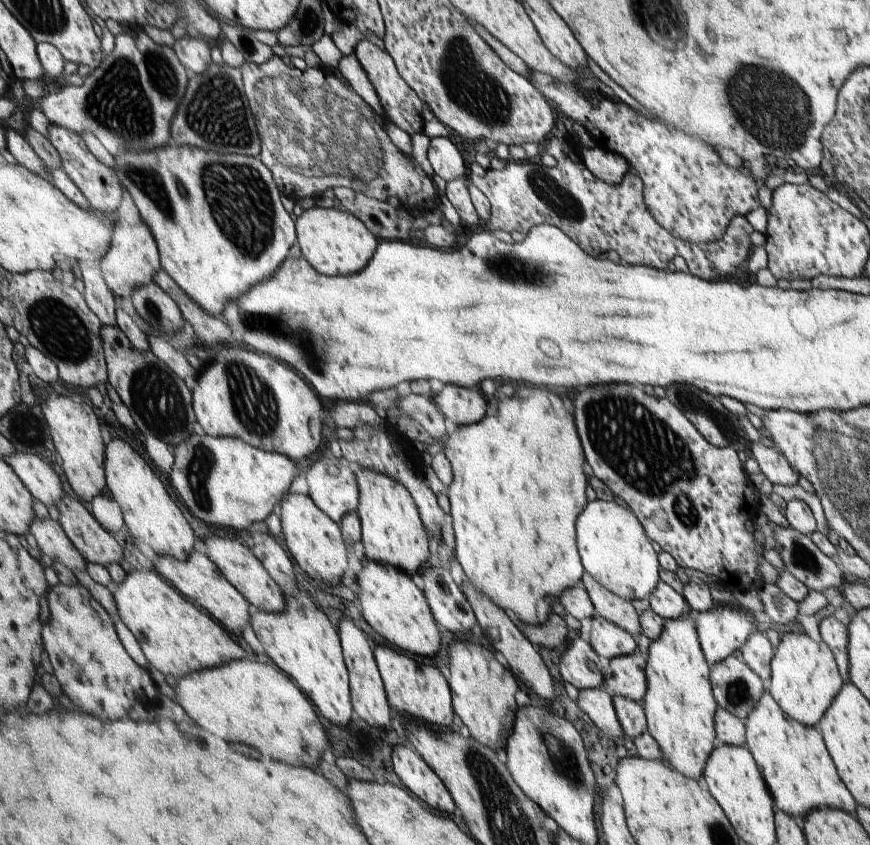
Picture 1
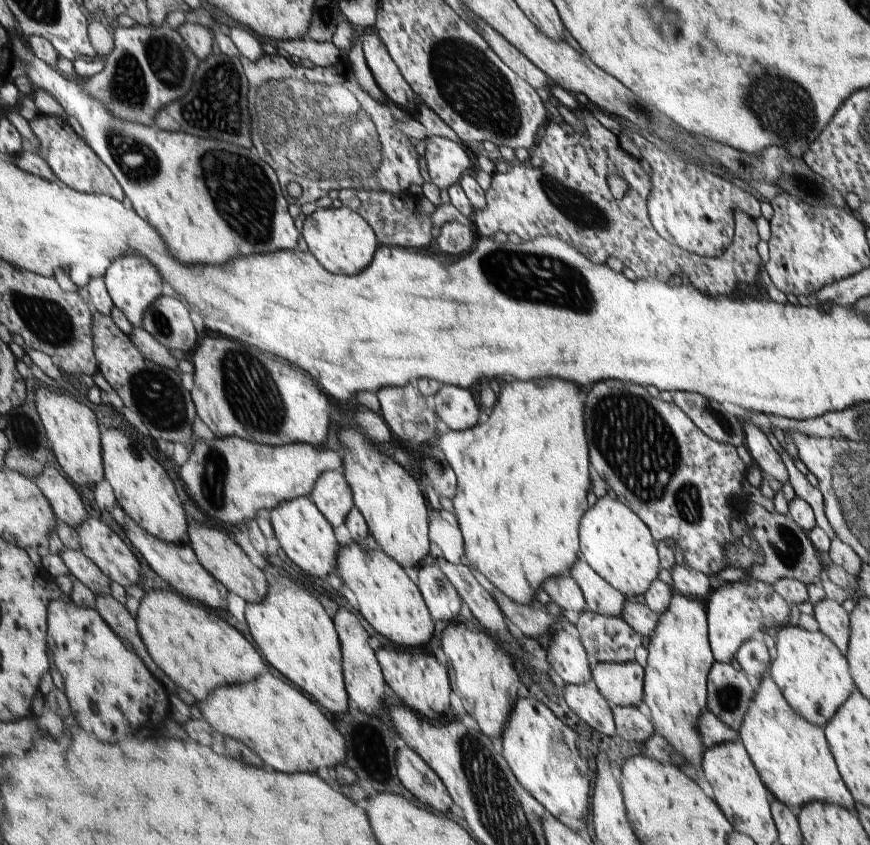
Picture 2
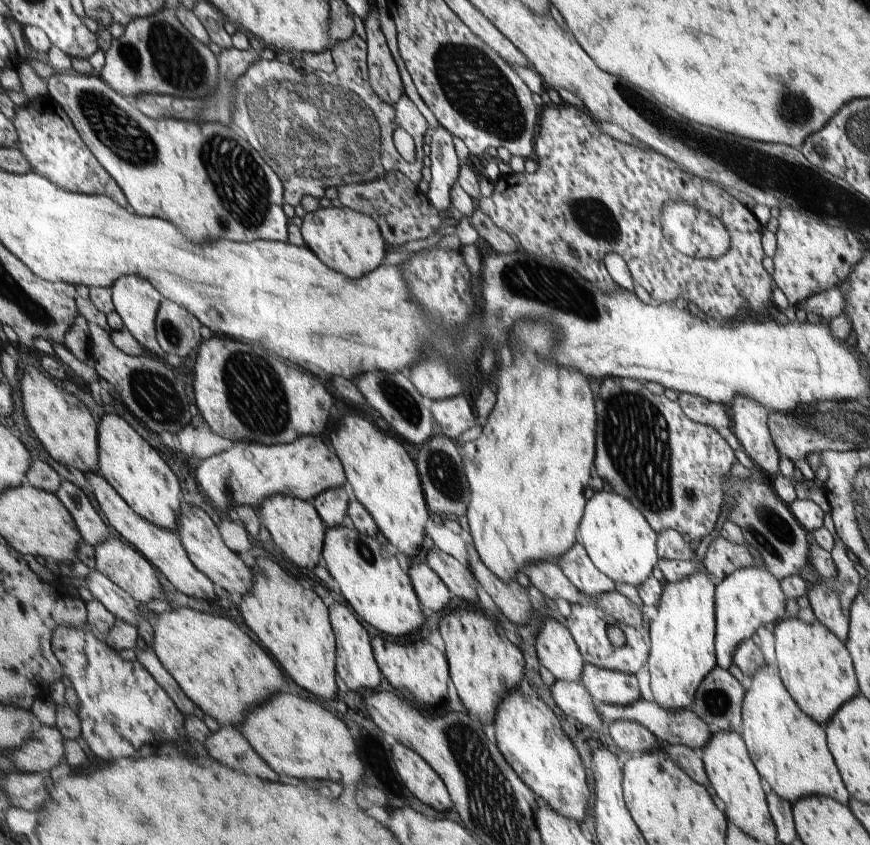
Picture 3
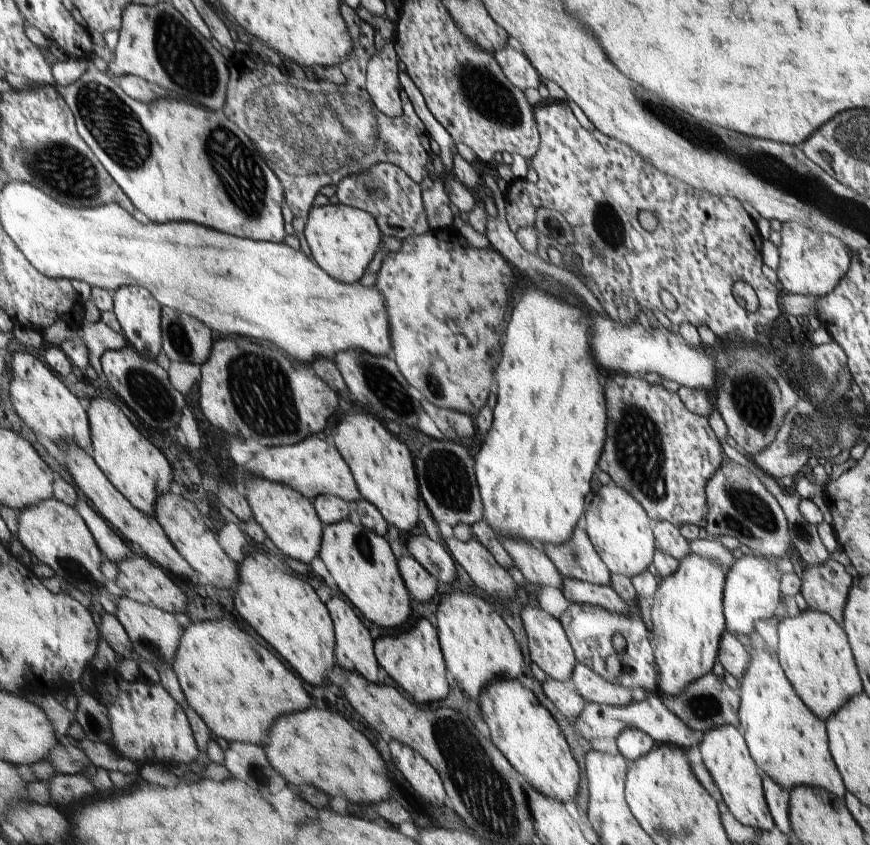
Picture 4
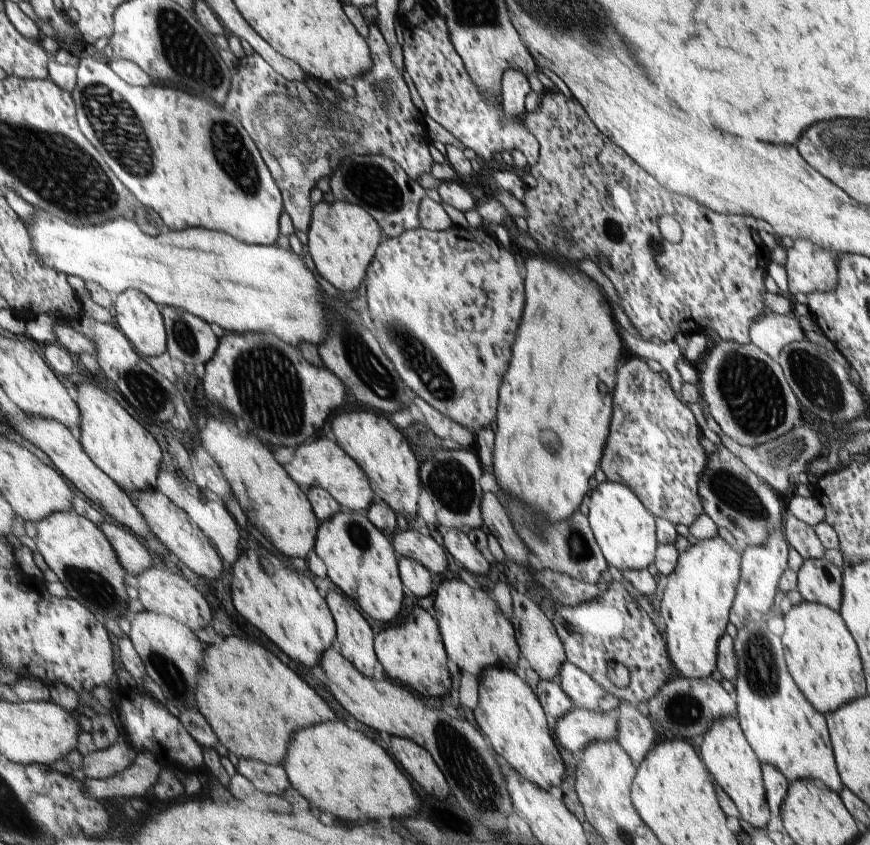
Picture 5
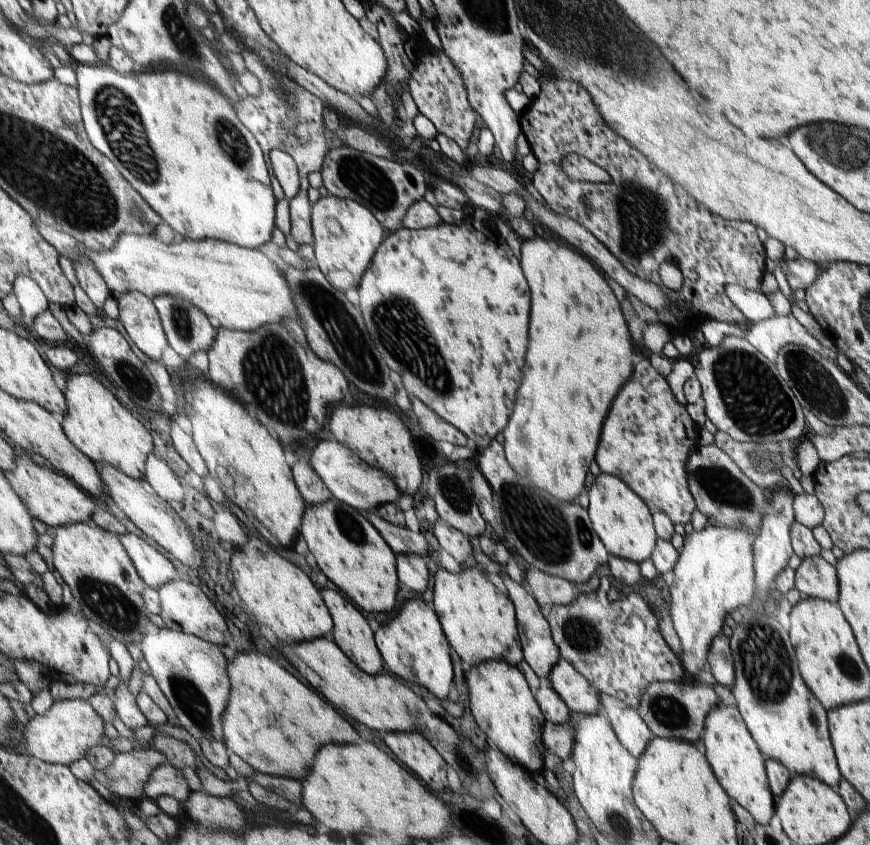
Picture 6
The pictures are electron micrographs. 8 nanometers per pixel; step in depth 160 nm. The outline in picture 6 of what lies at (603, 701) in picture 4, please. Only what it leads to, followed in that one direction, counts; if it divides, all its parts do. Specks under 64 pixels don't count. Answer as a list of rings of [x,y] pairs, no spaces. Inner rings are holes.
[[[562,657],[545,681],[573,713],[596,714],[602,710],[599,693],[569,662]]]

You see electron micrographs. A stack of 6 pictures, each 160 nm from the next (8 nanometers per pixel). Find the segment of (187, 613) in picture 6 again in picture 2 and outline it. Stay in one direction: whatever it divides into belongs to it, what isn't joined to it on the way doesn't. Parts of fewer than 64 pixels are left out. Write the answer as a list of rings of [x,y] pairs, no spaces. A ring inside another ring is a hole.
[[[92,515],[76,527],[82,552],[123,587],[140,582],[140,564],[128,544]]]

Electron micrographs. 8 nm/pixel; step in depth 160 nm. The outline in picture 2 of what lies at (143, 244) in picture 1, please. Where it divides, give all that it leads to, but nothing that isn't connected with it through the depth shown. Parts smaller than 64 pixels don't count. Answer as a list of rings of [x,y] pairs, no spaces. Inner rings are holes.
[[[137,253],[125,255],[114,261],[103,279],[113,300],[113,306],[118,307],[127,316],[130,324],[137,327],[144,326],[146,312],[166,291],[164,279],[157,268],[147,258]]]

